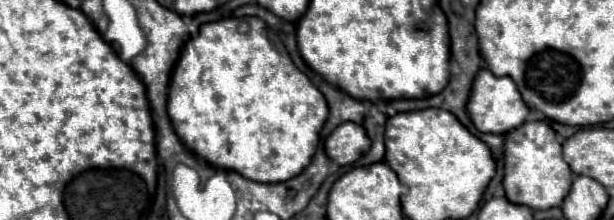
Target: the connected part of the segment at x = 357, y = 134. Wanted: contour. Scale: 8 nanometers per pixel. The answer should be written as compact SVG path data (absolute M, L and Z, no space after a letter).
M354 122L340 124L328 138L326 138L326 154L340 166L354 164L360 160L368 150L372 142L364 130L364 126Z

